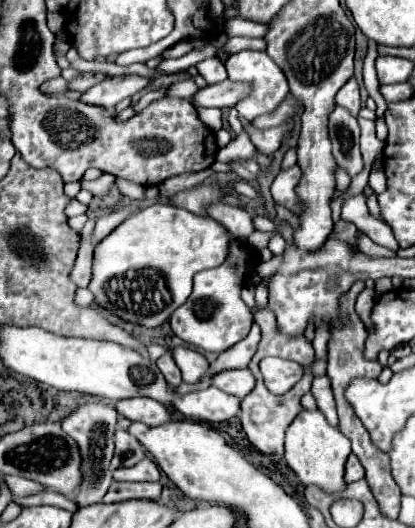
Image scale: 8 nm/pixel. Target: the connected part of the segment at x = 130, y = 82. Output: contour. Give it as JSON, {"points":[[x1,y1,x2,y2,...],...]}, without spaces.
{"points":[[126,75,122,77,114,77,114,79,106,79,100,81,96,85,92,85,88,91,82,93,80,101,86,105,96,105,96,107,104,107,104,109,114,109,116,103,120,103,124,97,138,93,140,89,144,89,150,83,150,79,146,77,138,77,138,75]]}

